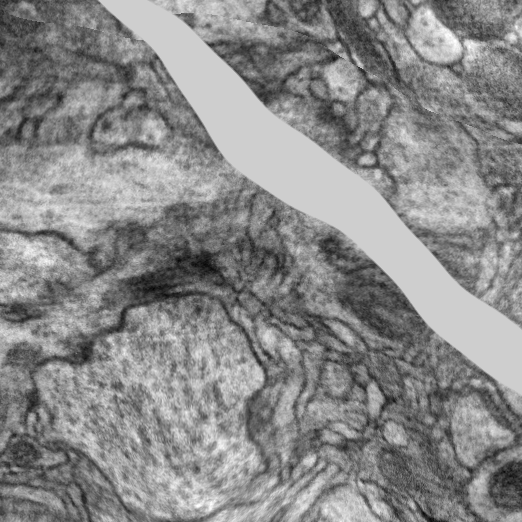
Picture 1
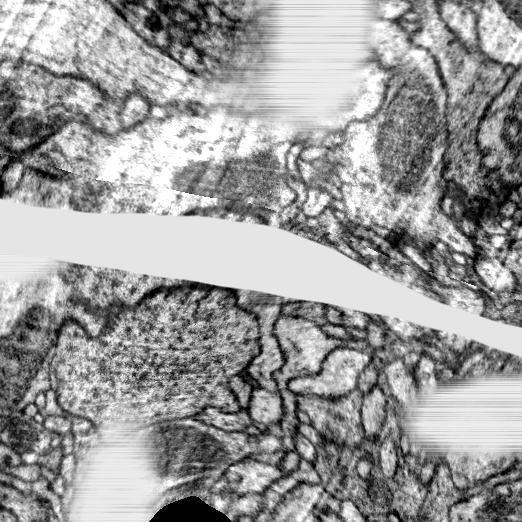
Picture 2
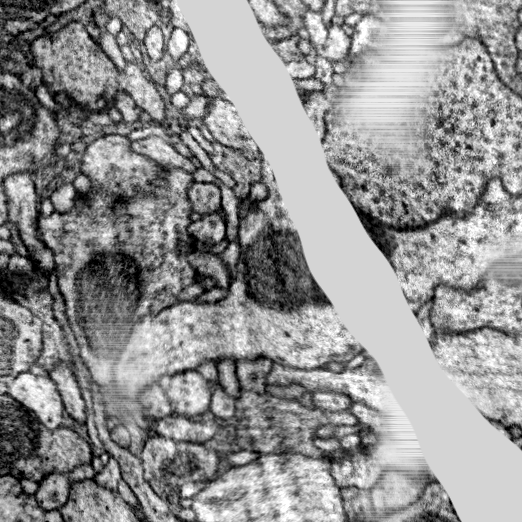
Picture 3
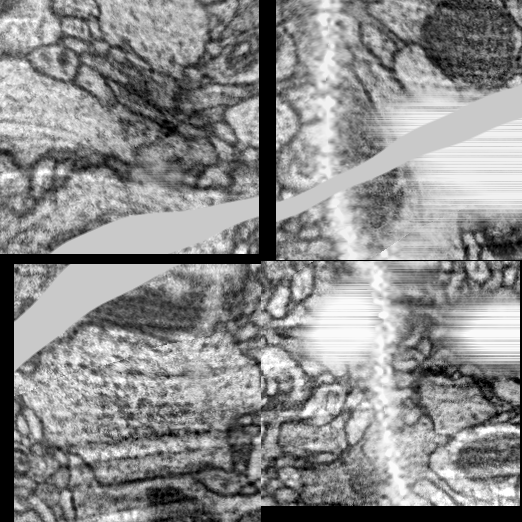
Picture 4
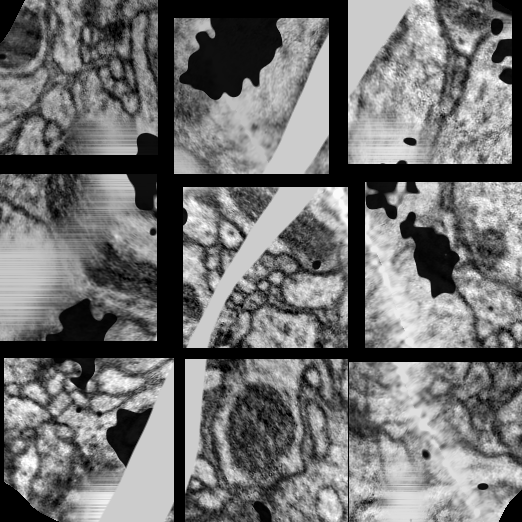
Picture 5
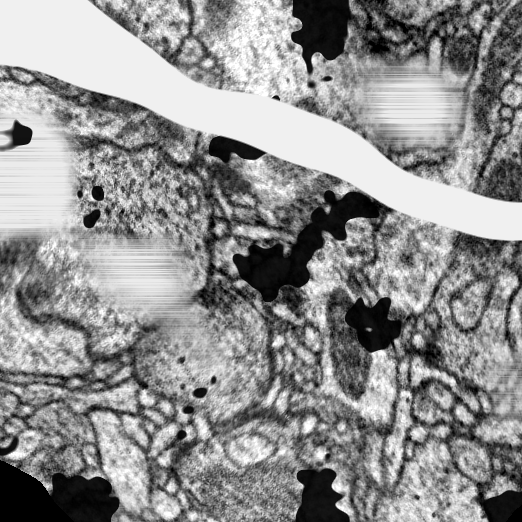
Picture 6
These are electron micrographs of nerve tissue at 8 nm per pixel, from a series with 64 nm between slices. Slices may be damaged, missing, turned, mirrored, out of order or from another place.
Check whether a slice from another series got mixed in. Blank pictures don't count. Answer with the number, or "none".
5

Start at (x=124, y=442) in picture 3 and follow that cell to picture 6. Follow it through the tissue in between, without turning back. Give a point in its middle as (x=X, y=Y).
(x=513, y=96)

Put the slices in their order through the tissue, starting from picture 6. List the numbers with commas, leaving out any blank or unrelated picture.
6, 1, 4, 2, 3

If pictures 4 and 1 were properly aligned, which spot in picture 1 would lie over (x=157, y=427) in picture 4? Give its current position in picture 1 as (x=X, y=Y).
(x=177, y=459)

